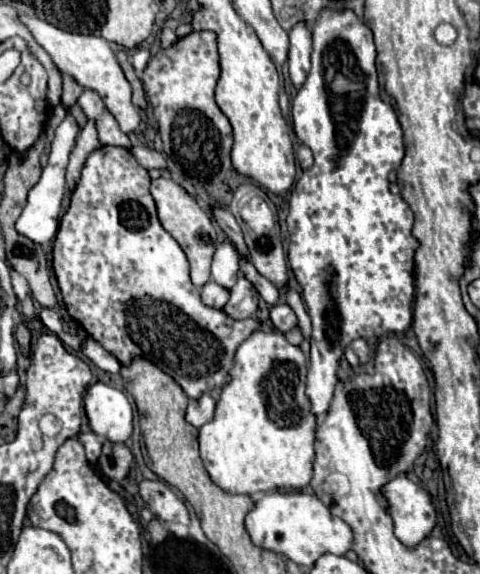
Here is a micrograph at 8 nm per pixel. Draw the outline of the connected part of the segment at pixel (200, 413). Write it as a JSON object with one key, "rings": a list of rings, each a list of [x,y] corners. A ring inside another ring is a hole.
{"rings":[[[204,393],[200,399],[190,401],[186,411],[186,421],[192,423],[194,427],[202,427],[204,423],[210,423],[214,419],[214,409],[216,409],[216,399],[210,393]]]}

